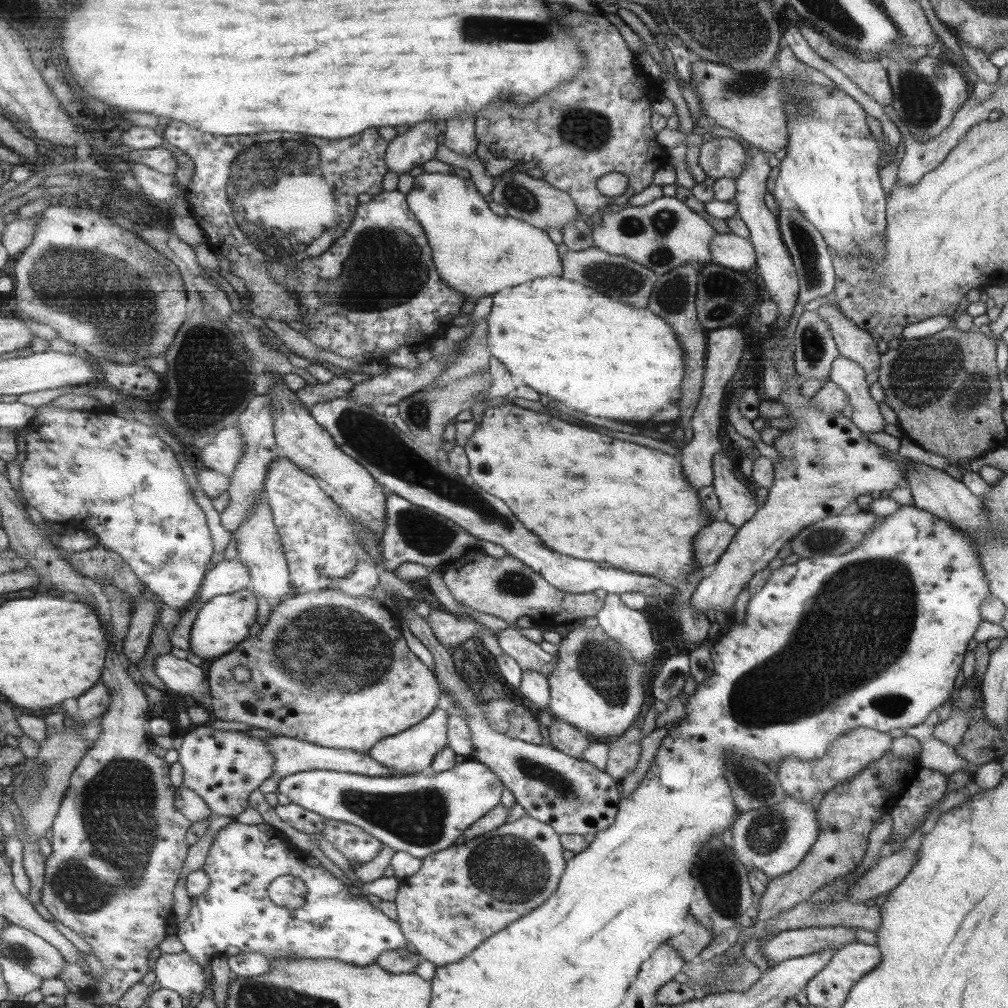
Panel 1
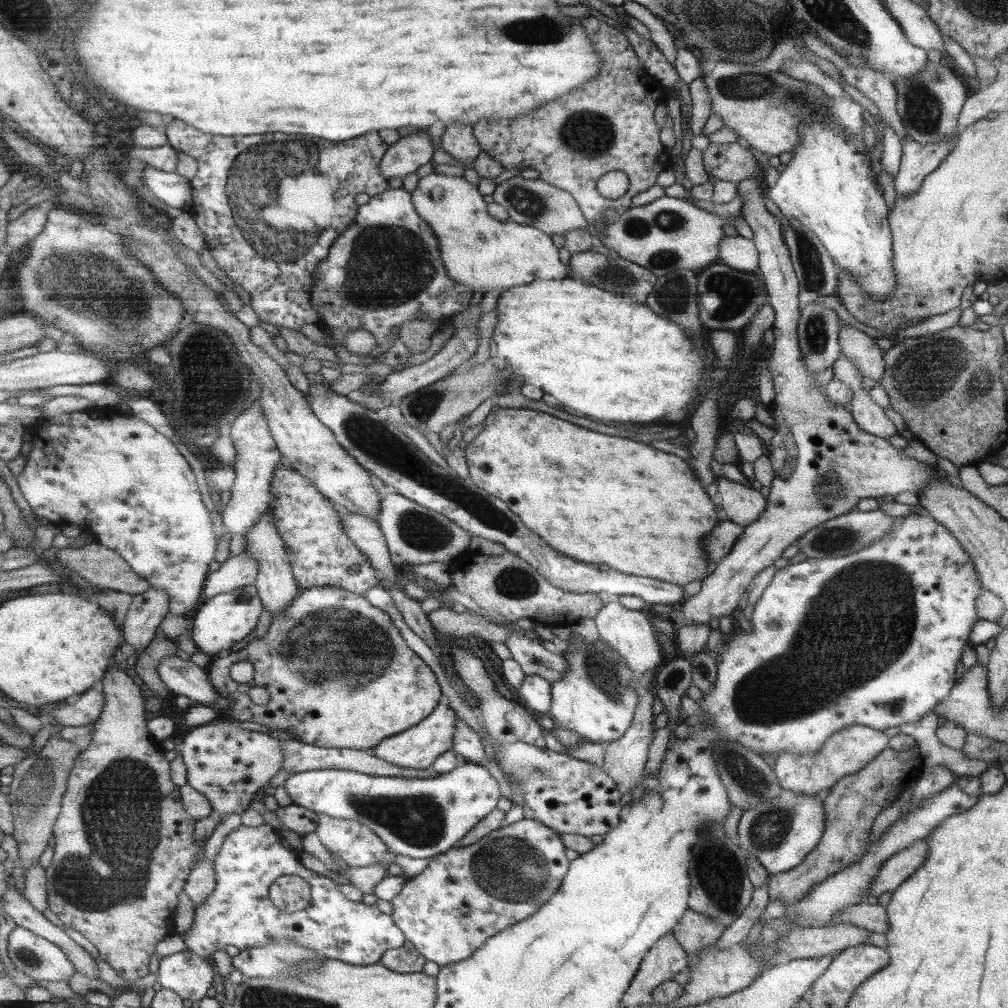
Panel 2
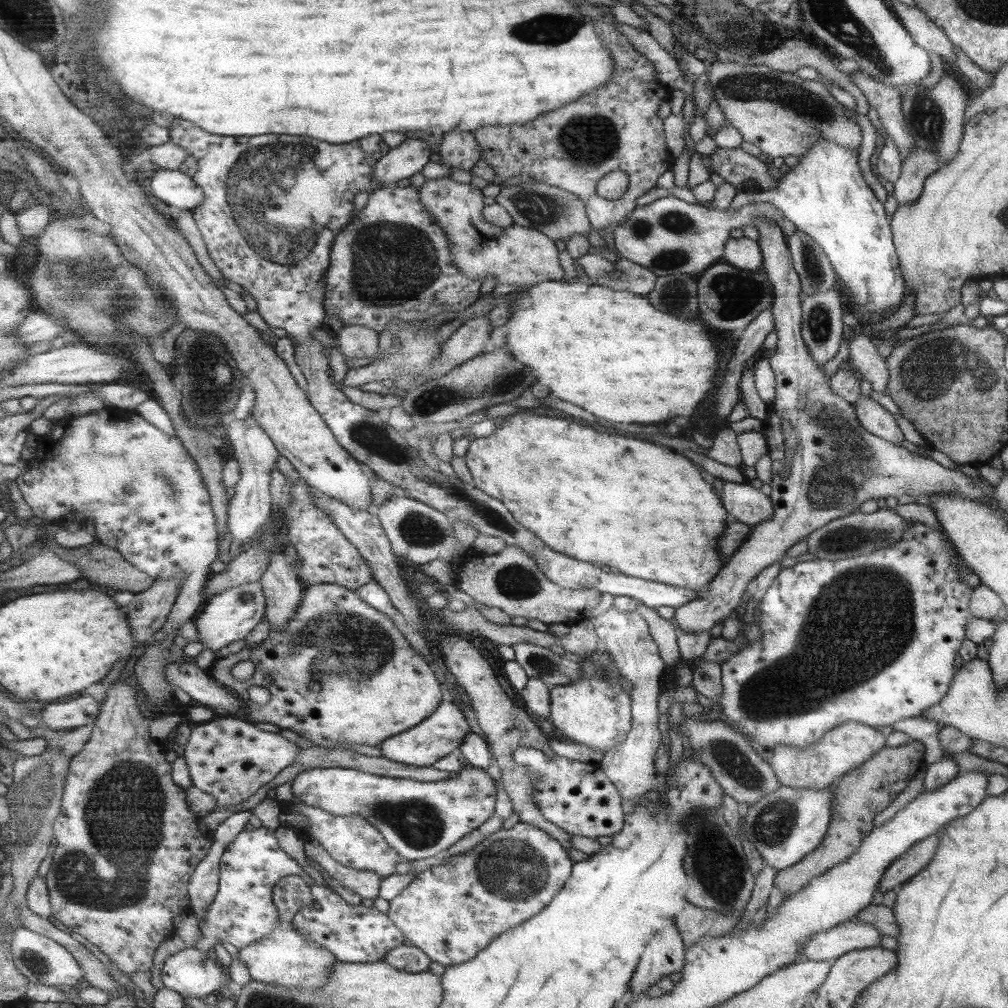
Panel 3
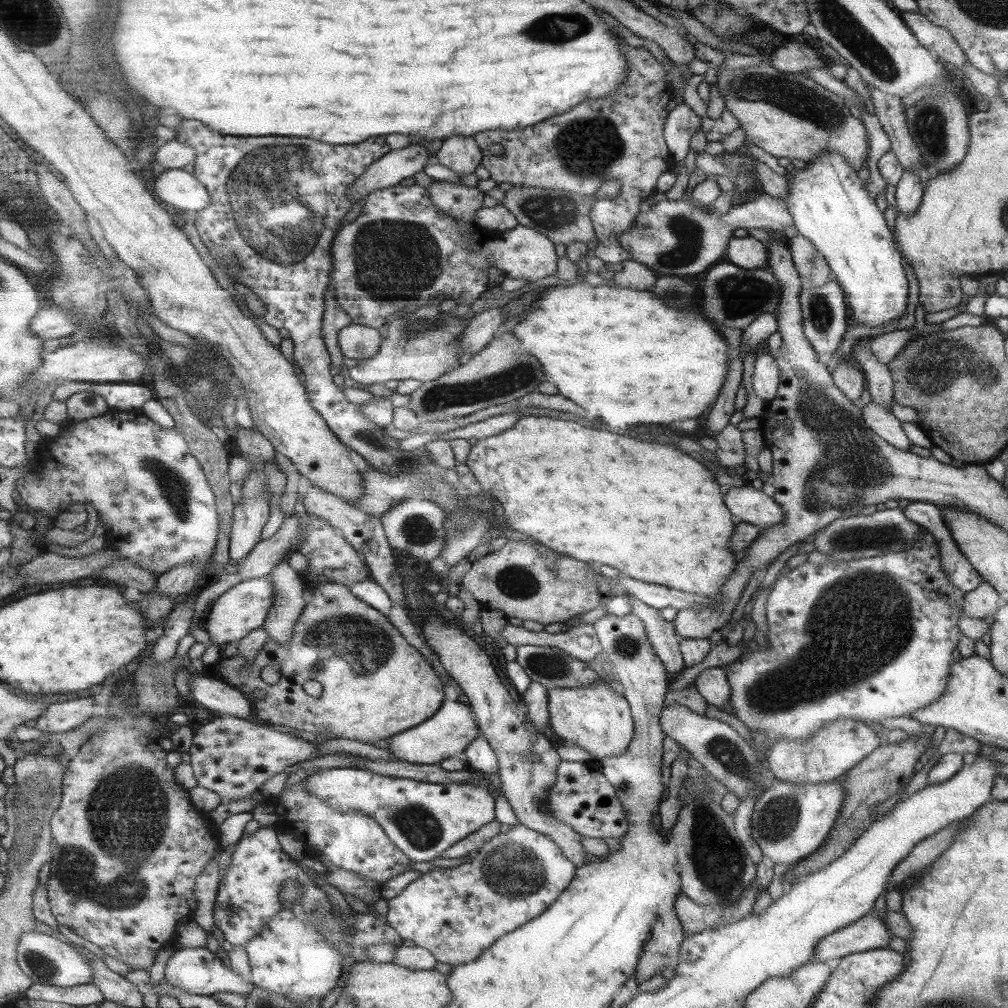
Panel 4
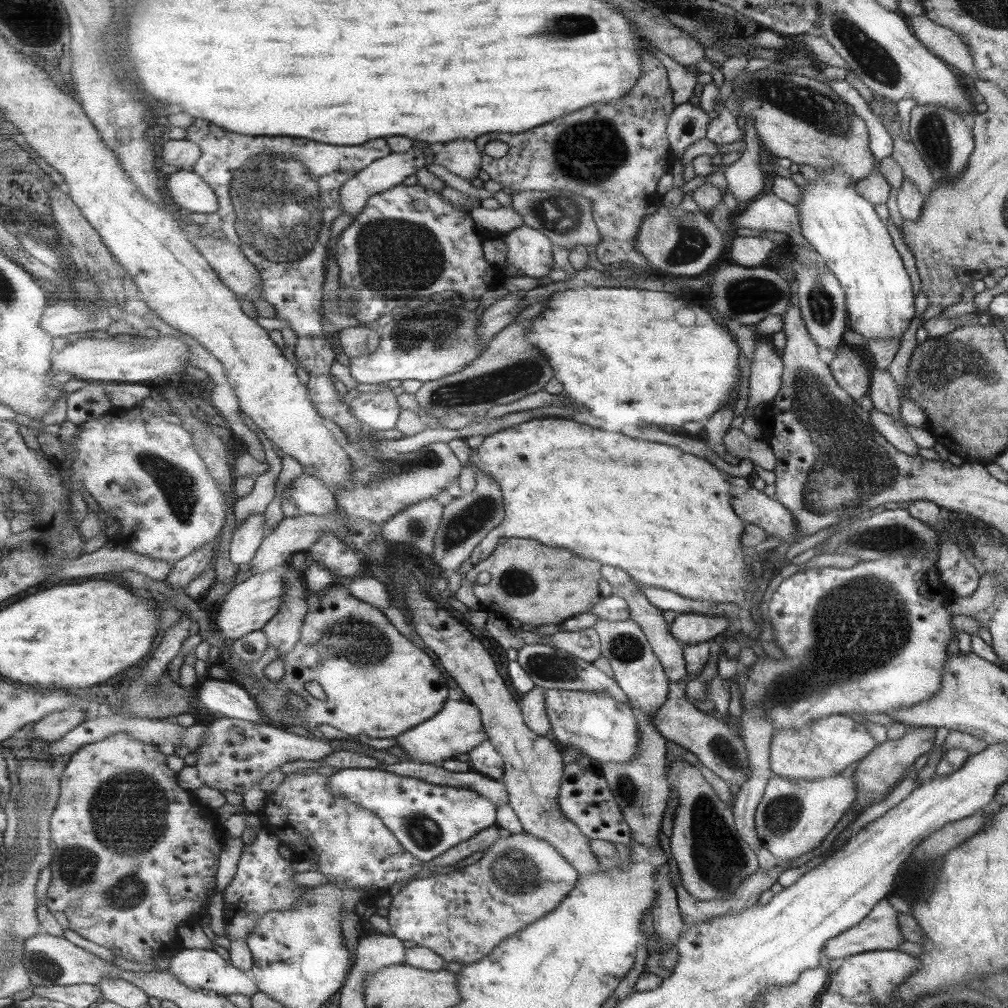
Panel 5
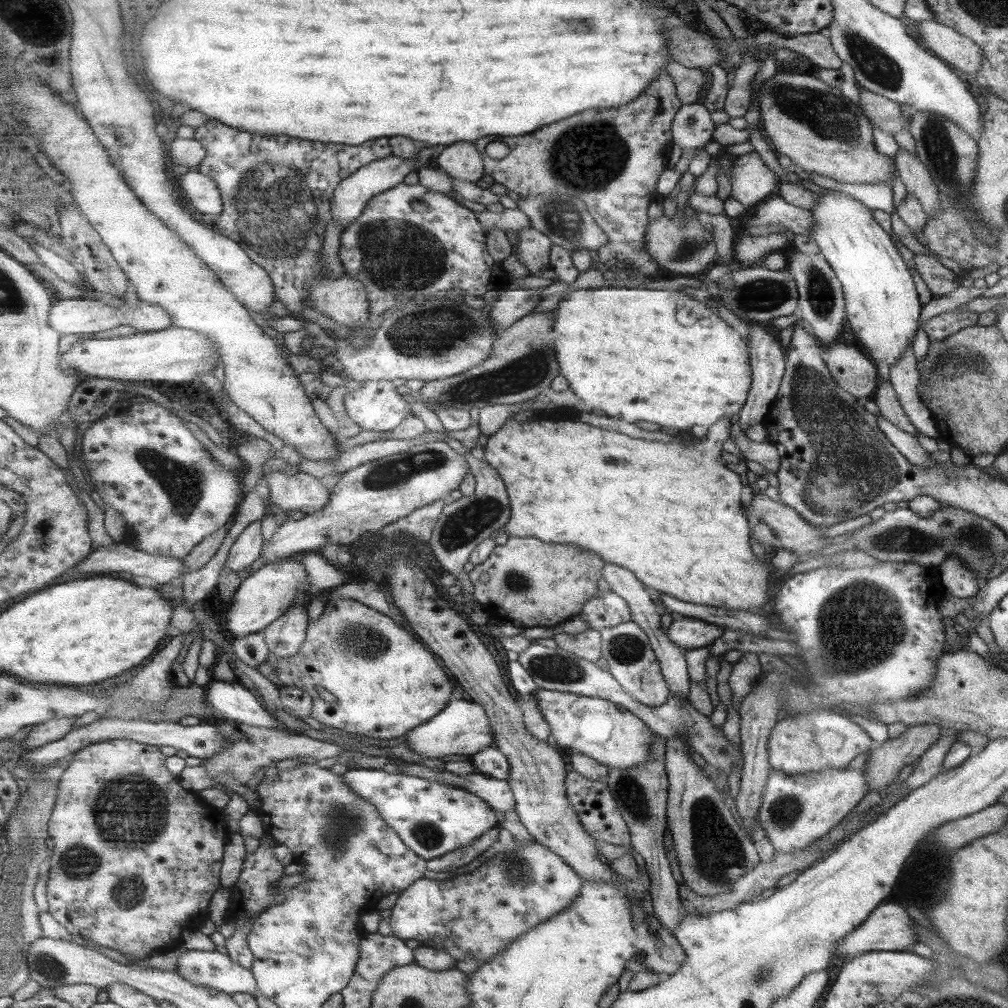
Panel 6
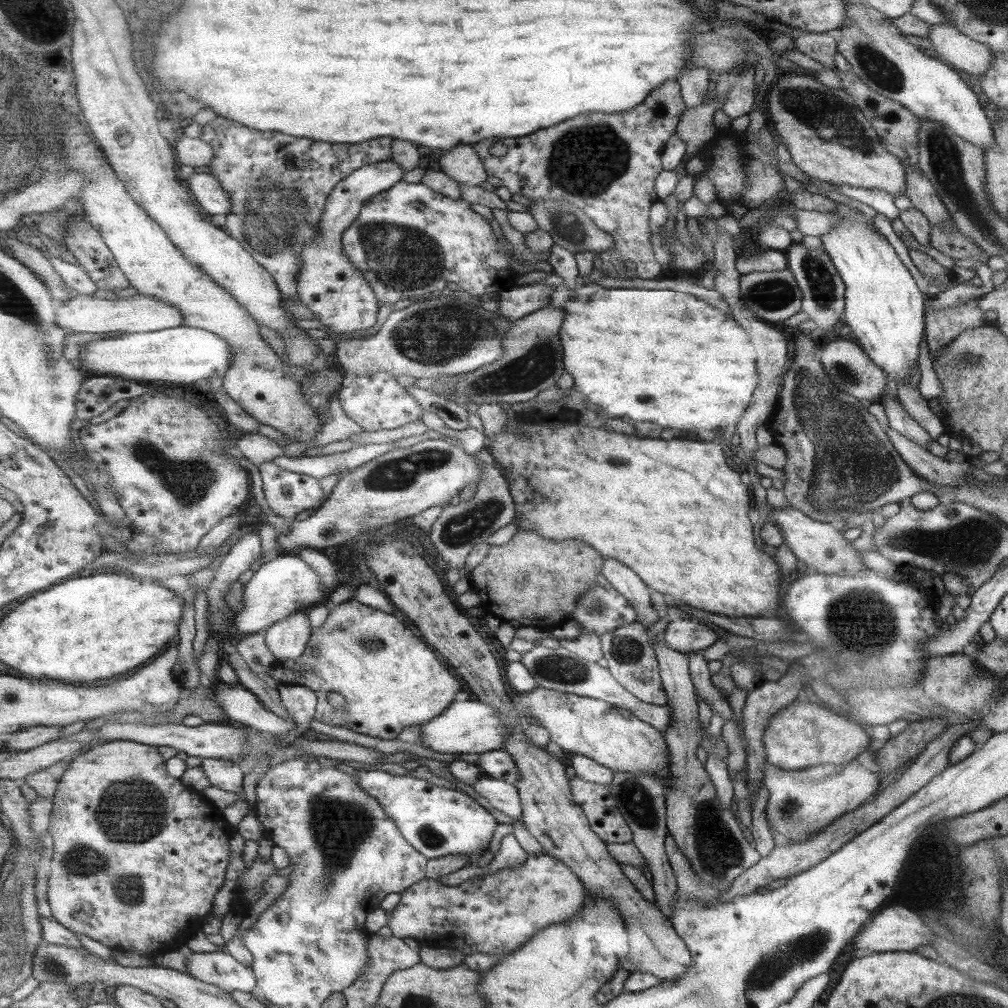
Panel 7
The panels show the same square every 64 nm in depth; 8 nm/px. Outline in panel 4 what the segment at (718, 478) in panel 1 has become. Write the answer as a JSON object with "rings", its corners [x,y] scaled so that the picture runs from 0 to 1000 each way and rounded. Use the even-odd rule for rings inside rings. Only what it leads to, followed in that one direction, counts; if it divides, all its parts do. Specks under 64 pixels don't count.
{"rings":[[[743,481],[722,484],[718,487],[717,499],[730,517],[735,516],[743,520],[748,520],[755,525],[771,520],[777,510],[775,509],[775,503],[767,495],[760,492],[757,487],[752,487]]]}

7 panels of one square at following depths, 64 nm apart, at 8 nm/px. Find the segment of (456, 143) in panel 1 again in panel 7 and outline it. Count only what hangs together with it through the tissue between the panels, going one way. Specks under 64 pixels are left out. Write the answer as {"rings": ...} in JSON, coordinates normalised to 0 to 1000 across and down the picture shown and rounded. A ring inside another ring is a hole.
{"rings":[[[454,143],[438,155],[436,164],[445,176],[467,185],[477,185],[485,176],[478,155],[468,143]]]}

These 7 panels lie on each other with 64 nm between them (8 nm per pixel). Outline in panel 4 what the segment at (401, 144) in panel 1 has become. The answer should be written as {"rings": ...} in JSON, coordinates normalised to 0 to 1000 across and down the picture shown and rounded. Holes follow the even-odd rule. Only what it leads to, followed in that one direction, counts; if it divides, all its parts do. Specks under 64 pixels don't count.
{"rings":[[[408,142],[398,149],[389,149],[385,151],[382,155],[379,155],[374,161],[371,161],[365,168],[364,171],[345,187],[345,195],[352,202],[358,194],[364,194],[373,188],[380,188],[384,186],[394,185],[402,179],[402,177],[408,177],[417,171],[422,169],[422,165],[426,161],[431,159],[430,154],[424,150],[422,145],[414,142]]]}

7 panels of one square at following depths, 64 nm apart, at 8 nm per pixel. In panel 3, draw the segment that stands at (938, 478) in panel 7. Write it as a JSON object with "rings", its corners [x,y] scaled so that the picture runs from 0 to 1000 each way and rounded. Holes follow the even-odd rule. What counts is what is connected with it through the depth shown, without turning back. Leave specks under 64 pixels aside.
{"rings":[[[853,392],[846,403],[852,422],[858,428],[890,442],[897,437],[886,412],[872,403],[870,399]]]}

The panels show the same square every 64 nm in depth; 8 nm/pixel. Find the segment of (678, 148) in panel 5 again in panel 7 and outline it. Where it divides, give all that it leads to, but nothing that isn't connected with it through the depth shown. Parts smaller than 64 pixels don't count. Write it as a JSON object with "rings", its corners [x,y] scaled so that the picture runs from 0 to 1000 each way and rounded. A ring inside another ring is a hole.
{"rings":[[[720,94],[717,97],[717,100],[710,100],[709,102],[703,102],[701,104],[693,104],[689,106],[681,107],[675,114],[670,124],[669,133],[671,133],[681,145],[680,148],[680,160],[685,158],[693,148],[699,147],[702,141],[708,136],[708,133],[711,130],[707,120],[705,119],[707,112],[716,106]]]}

